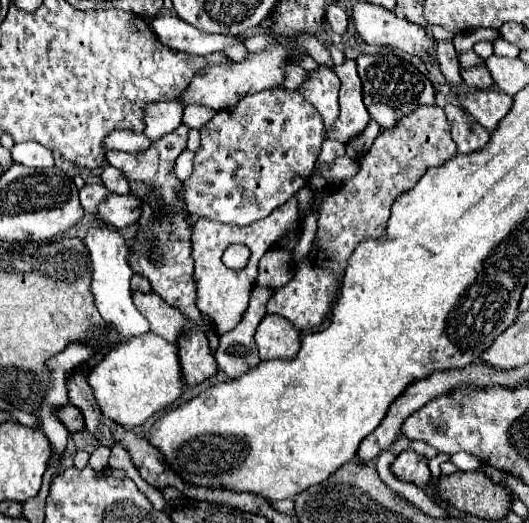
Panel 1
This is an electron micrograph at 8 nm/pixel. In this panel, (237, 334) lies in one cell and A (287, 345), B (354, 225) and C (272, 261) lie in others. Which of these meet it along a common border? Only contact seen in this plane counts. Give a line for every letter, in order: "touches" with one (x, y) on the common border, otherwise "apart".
A: touches (255, 341)
B: touches (267, 302)
C: touches (264, 287)

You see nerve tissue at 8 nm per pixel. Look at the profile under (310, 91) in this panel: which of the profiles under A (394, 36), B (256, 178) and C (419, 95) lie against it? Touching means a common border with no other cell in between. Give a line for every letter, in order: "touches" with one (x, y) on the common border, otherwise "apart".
A: apart
B: touches (314, 108)
C: apart

